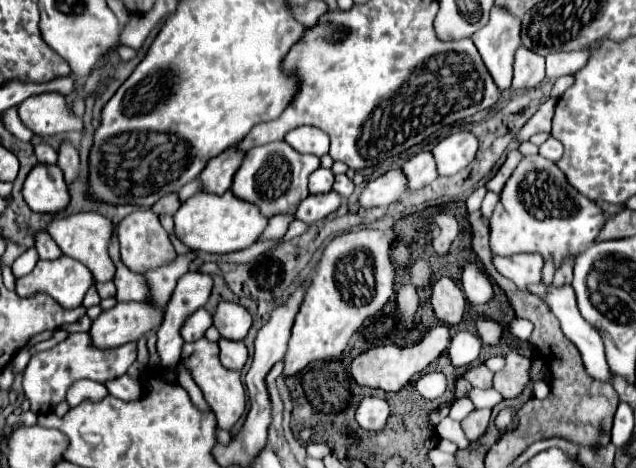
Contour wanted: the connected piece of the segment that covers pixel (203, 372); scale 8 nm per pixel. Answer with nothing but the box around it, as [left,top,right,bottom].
[182,338,246,430]

